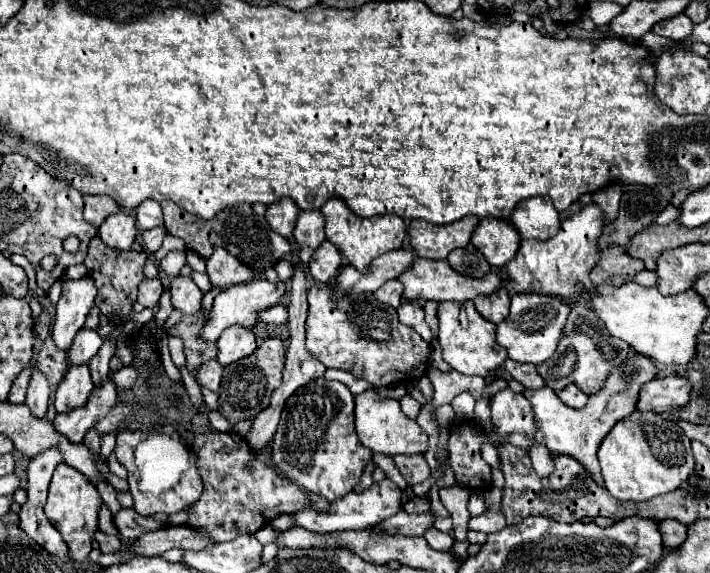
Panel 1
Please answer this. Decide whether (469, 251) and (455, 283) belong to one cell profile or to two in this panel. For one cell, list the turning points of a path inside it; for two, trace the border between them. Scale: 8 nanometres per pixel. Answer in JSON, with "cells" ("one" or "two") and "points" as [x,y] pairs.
{"cells":"two","points":[[447,259],[450,261],[452,268],[455,268],[460,274],[468,275],[469,277],[481,278],[482,276],[488,274],[488,272],[491,272]]}

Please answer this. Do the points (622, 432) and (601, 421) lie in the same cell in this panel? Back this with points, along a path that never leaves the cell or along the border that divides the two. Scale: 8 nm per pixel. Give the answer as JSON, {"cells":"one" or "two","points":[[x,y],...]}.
{"cells":"two","points":[[604,485],[601,466],[597,457],[598,450],[604,438],[610,433],[610,430],[620,420],[624,420],[624,418],[627,418],[636,411]]}

